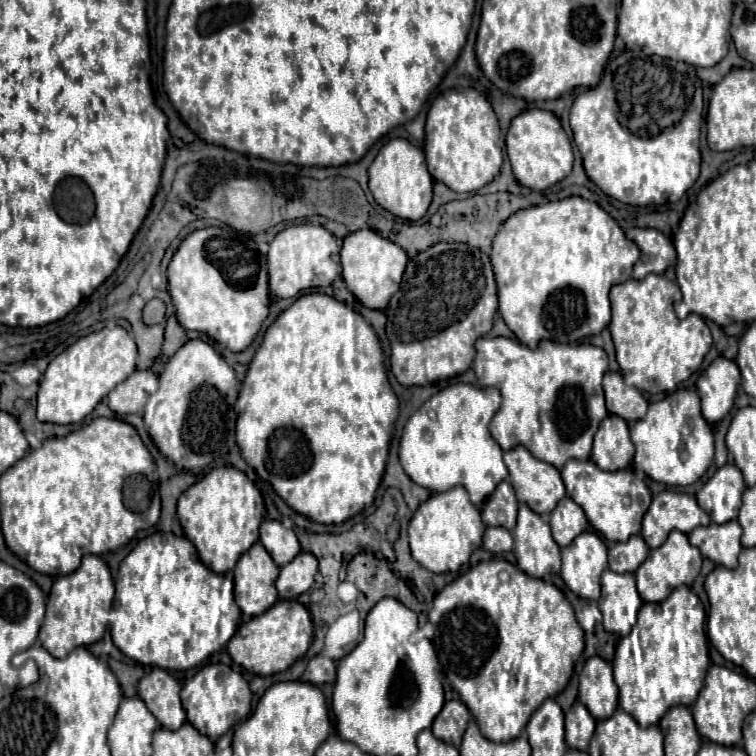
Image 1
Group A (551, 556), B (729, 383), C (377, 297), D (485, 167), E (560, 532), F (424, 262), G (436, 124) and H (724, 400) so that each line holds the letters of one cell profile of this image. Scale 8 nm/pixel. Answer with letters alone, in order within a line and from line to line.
A
B H
C
D G
E
F

